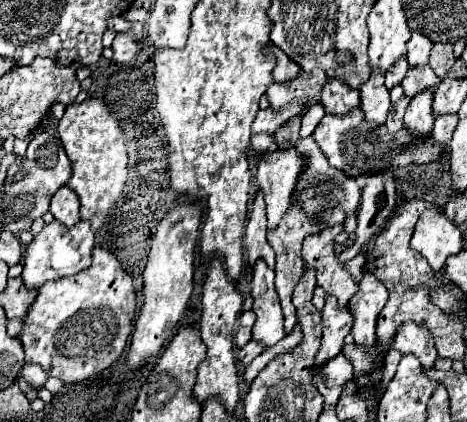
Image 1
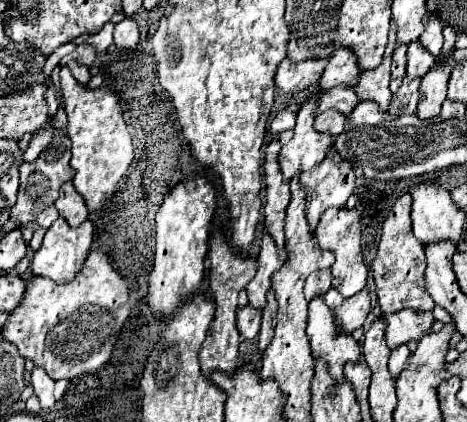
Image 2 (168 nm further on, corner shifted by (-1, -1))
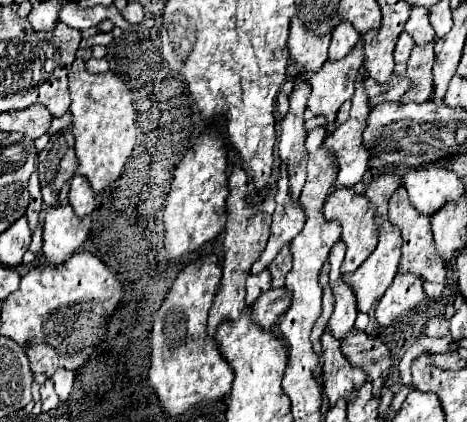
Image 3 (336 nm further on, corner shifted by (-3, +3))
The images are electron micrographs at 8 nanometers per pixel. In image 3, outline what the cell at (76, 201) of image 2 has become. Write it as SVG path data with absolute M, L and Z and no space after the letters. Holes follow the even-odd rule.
M73 176L69 190L69 204L73 206L77 216L87 216L95 210L95 192L87 178Z

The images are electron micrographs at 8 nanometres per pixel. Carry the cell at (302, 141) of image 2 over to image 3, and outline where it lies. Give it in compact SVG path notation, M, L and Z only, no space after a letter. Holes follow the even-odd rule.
M363 36L357 40L353 50L345 58L335 62L327 60L323 68L309 78L311 96L307 106L315 114L323 114L329 120L329 124L325 126L327 134L331 134L333 128L337 126L335 116L339 106L345 100L353 98L355 76L361 64L363 64Z

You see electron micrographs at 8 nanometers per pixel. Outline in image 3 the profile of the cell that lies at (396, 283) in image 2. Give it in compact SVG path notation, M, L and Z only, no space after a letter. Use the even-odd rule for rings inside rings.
M399 186L399 190L389 200L389 216L391 216L391 224L395 224L403 236L403 256L401 256L399 272L403 272L403 268L411 268L411 272L421 276L423 282L443 282L447 274L447 266L443 264L445 260L435 250L433 232L431 232L431 216L423 216L417 208L411 206L407 190L403 186Z

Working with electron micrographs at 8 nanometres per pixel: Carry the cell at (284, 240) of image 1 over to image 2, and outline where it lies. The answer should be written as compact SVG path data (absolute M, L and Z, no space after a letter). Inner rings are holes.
M331 148L325 162L299 176L299 184L305 190L305 214L309 230L313 232L321 214L327 208L345 206L347 198L353 194L355 188L355 174L351 166L341 160L341 156L337 156L337 152L333 152Z

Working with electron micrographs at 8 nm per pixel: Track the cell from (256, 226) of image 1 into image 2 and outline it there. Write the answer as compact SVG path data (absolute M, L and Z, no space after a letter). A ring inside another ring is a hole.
M271 142L267 146L265 156L265 230L275 240L277 248L283 248L283 224L285 224L285 208L289 204L289 184L283 182L283 176L277 168L277 150L281 146L277 142Z

